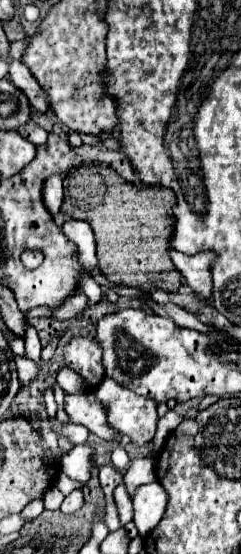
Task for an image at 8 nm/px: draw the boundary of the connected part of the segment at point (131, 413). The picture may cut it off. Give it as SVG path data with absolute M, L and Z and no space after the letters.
M104 377L100 385L94 389L94 395L106 409L108 425L120 433L130 437L132 445L142 447L154 439L156 433L156 401L136 395L116 381Z

